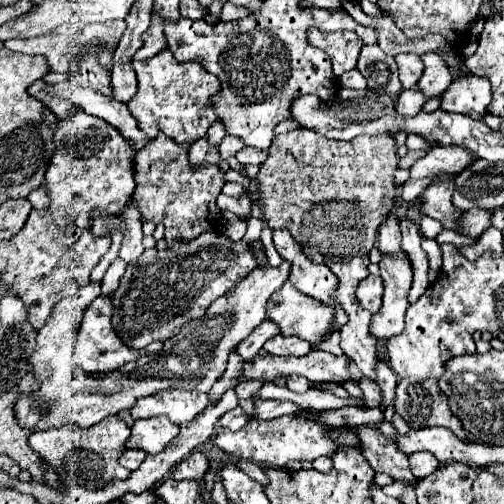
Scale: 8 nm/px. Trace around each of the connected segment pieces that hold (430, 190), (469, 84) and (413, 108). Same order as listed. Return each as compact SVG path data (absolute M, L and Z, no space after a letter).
M438 180L432 182L420 198L420 210L422 214L438 220L442 228L456 230L462 212L452 204L452 192L454 192L454 182L452 180Z
M468 74L460 80L454 80L450 88L444 92L442 110L460 112L480 120L486 114L486 106L490 102L492 102L492 92L488 88L488 80Z
M416 88L402 90L396 100L396 112L400 112L400 116L416 116L422 110L422 106L426 104L426 100L428 98Z

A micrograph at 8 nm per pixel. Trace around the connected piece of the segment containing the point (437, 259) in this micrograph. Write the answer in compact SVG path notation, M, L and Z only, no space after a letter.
M422 237L422 248L426 252L429 268L439 272L442 267L442 252L435 239Z

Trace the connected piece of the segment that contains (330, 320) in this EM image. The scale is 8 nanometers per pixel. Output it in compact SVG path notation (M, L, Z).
M286 282L270 300L268 300L268 308L266 314L272 322L276 322L280 326L280 332L284 336L298 336L302 340L308 340L310 344L316 344L320 340L324 340L324 336L334 332L334 310L326 304L322 304L316 298L310 298L302 292L298 292L290 282Z

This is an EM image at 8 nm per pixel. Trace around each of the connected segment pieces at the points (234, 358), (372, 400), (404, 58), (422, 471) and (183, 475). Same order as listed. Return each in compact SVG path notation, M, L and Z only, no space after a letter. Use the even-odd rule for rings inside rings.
M232 350L232 352L230 352L230 360L228 360L228 368L226 368L224 376L222 376L222 378L210 388L210 392L208 392L210 404L216 404L216 402L222 398L222 394L224 394L226 390L236 388L236 386L240 384L242 364L244 364L244 358L242 358L236 350Z
M366 378L366 380L360 382L360 388L364 392L364 400L366 400L368 408L380 408L382 406L382 392L380 392L380 388L378 388L376 382L372 382L372 380Z
M398 54L396 64L398 64L398 70L400 70L402 86L404 88L416 86L420 76L422 76L422 70L424 70L424 64L422 64L420 56L416 56L416 54Z
M418 452L408 458L410 458L410 470L412 470L414 478L418 478L418 480L432 474L436 468L440 468L440 462L430 452Z
M192 452L188 458L184 458L180 464L176 464L176 468L172 470L172 478L174 480L196 480L200 476L204 476L208 470L208 458L202 452Z

